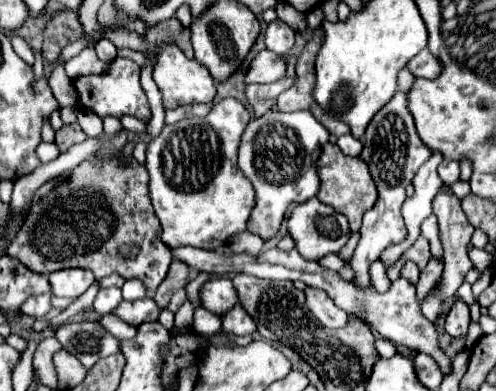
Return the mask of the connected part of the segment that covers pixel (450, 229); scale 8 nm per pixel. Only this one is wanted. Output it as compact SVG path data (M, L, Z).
M439 192L433 200L433 214L439 218L439 232L441 232L441 244L443 244L443 262L445 262L445 268L443 268L443 274L441 274L441 280L439 284L435 284L433 292L443 298L443 300L449 300L451 296L455 296L457 288L461 286L461 282L465 280L465 274L473 268L473 262L469 260L469 254L467 254L467 242L471 238L471 232L473 232L473 226L467 222L466 215L461 207L461 200L453 194L445 194L445 192Z

